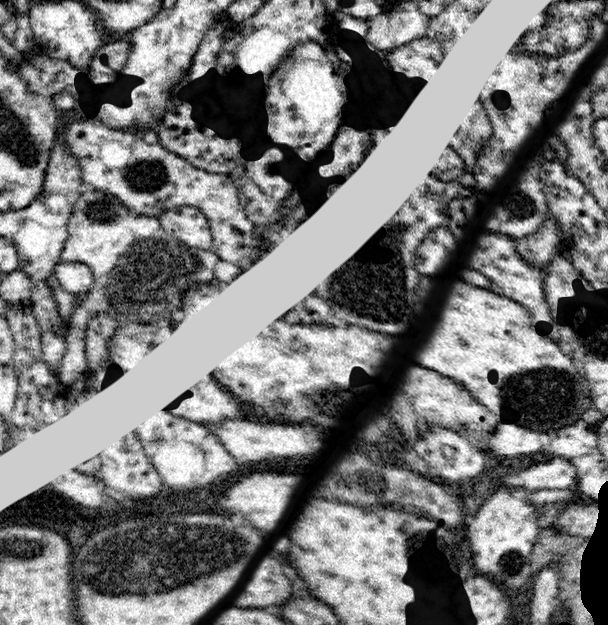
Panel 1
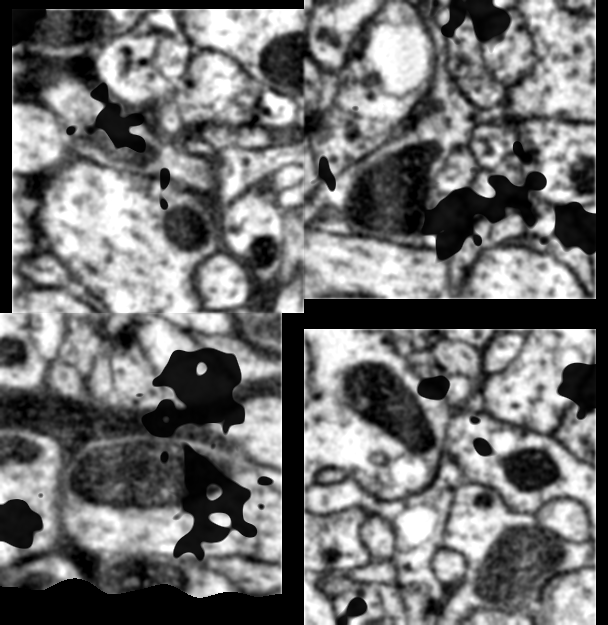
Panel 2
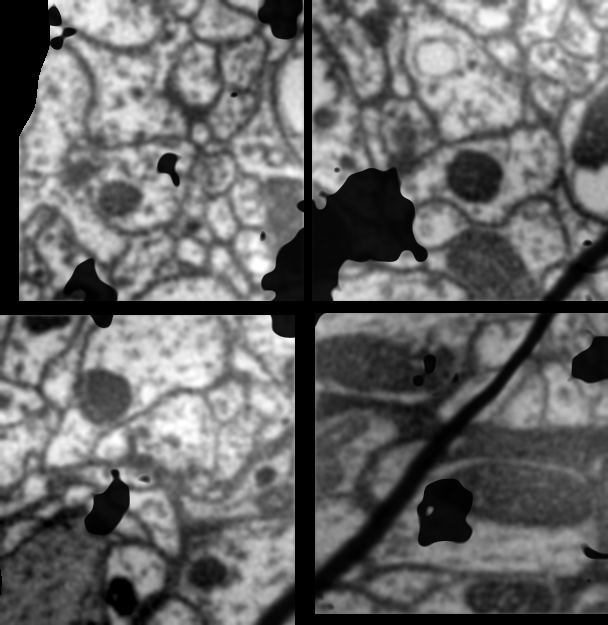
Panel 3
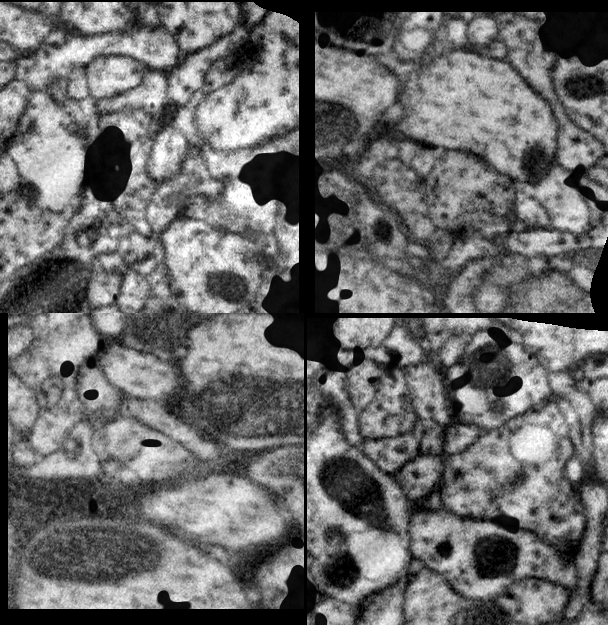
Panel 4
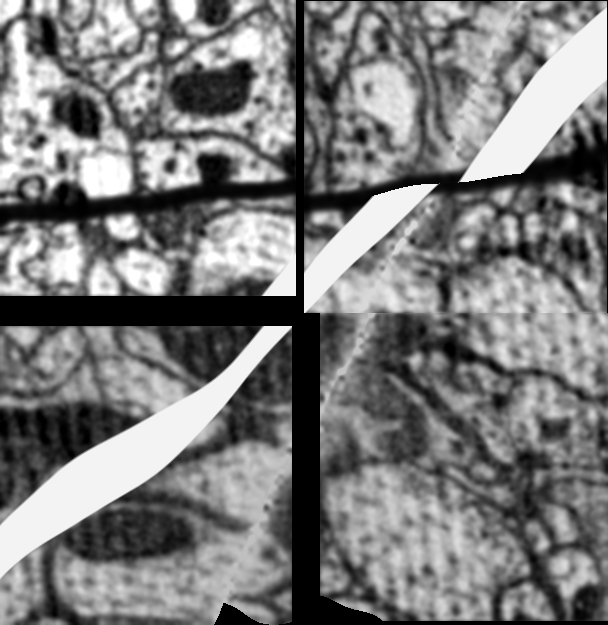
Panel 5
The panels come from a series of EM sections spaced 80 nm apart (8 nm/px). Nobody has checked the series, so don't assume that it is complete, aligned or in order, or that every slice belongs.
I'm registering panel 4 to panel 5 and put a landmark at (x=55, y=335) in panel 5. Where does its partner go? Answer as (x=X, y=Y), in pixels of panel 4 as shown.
(x=51, y=406)

